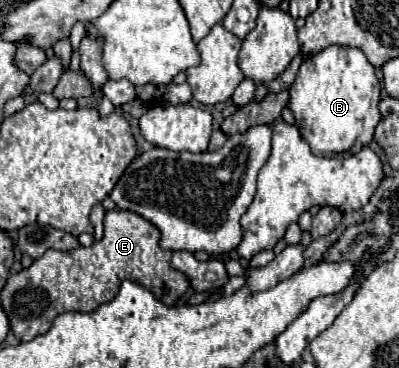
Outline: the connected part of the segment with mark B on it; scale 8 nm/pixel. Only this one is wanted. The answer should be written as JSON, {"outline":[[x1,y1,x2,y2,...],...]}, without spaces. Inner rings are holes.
{"outline":[[330,45,308,55,302,61,288,93,288,107,296,117,296,127,316,157,356,153,372,141,374,127,380,121,380,83,374,67,360,49]]}

